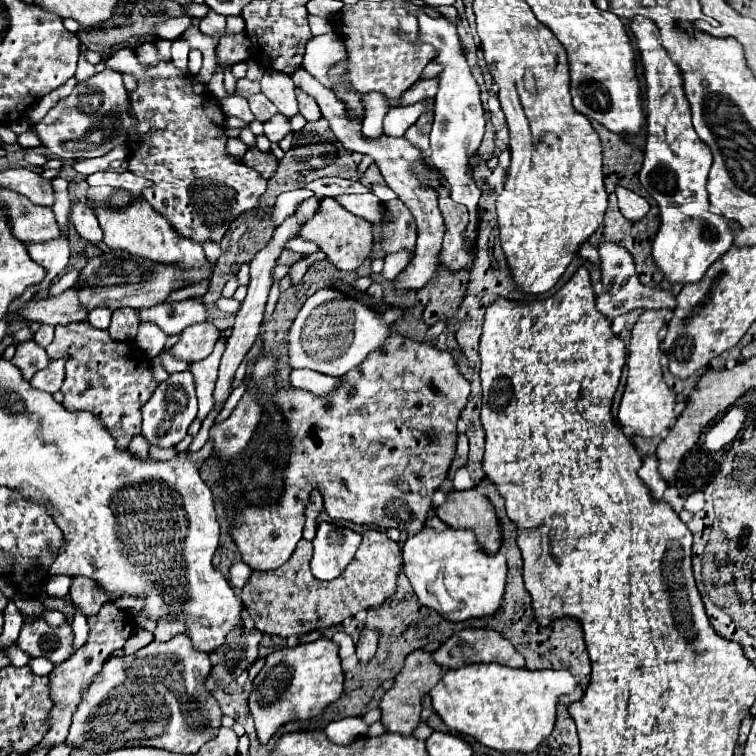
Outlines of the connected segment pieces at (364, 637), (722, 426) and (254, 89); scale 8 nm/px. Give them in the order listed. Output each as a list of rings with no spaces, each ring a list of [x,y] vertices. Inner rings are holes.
[[[365,628],[361,632],[361,638],[357,642],[357,658],[359,658],[359,664],[365,666],[371,662],[371,658],[375,656],[375,650],[377,650],[377,632],[371,630],[371,628]]]
[[[731,406],[723,418],[719,422],[715,422],[711,426],[711,430],[705,434],[705,450],[711,450],[711,452],[717,452],[721,450],[725,444],[733,442],[735,436],[739,434],[739,430],[743,428],[743,420],[745,420],[745,410],[737,408],[737,406]]]
[[[239,78],[235,84],[235,94],[241,98],[249,98],[251,94],[257,94],[257,92],[259,92],[259,84],[251,82],[249,78]]]

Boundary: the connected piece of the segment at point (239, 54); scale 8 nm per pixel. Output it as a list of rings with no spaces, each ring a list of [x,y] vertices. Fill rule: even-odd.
[[[233,34],[233,36],[221,36],[221,42],[217,46],[217,60],[223,68],[233,66],[237,62],[243,62],[249,58],[249,38],[247,34]]]

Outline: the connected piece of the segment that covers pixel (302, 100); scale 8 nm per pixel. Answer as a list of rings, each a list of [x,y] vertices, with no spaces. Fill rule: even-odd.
[[[295,88],[295,94],[297,94],[297,102],[299,102],[299,112],[305,116],[305,120],[319,120],[321,118],[321,110],[317,106],[317,102],[301,92],[301,88]]]

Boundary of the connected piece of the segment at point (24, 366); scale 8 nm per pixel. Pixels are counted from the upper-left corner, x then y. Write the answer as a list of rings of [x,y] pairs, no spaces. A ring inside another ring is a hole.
[[[35,340],[21,342],[21,344],[17,346],[15,356],[11,358],[11,364],[15,364],[15,366],[21,370],[21,374],[25,376],[25,380],[31,380],[31,376],[33,376],[37,370],[45,368],[47,362],[49,362],[49,356],[47,356],[45,348],[41,348]]]

